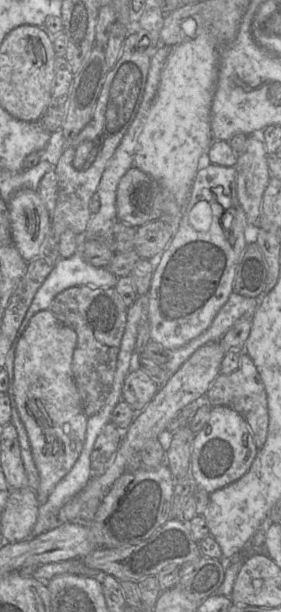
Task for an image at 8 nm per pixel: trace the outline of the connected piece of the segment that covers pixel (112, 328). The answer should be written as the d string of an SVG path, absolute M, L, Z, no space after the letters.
M73 286L57 294L49 310L77 334L72 372L87 417L98 413L112 391L121 341L126 329L128 306L116 288Z

